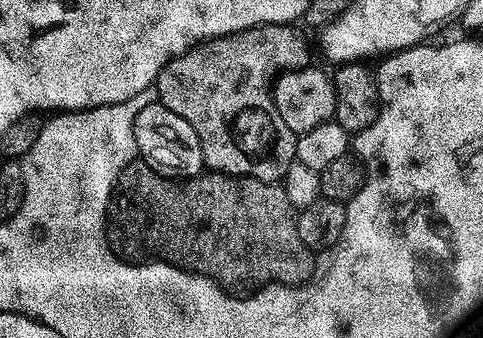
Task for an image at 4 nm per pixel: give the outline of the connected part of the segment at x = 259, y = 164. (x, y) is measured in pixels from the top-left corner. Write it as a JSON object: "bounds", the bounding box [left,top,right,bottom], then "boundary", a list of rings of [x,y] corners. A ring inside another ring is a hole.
{"bounds":[155,24,312,183],"boundary":[[[294,24],[290,25],[258,25],[252,29],[242,29],[236,33],[230,33],[224,37],[212,37],[210,41],[204,41],[183,53],[179,57],[175,57],[165,66],[157,75],[155,84],[155,96],[158,104],[169,107],[169,111],[173,111],[173,115],[181,115],[181,119],[185,119],[193,127],[193,131],[197,131],[197,139],[201,139],[201,151],[203,152],[203,164],[208,170],[216,173],[230,173],[233,177],[252,177],[258,181],[270,181],[272,183],[282,182],[283,177],[289,171],[289,167],[295,160],[295,142],[297,134],[289,131],[289,127],[285,127],[285,119],[281,119],[281,111],[277,111],[275,99],[272,93],[273,82],[281,73],[291,73],[294,69],[305,69],[312,64],[311,49],[307,46],[307,41],[301,34],[295,30]]]}

